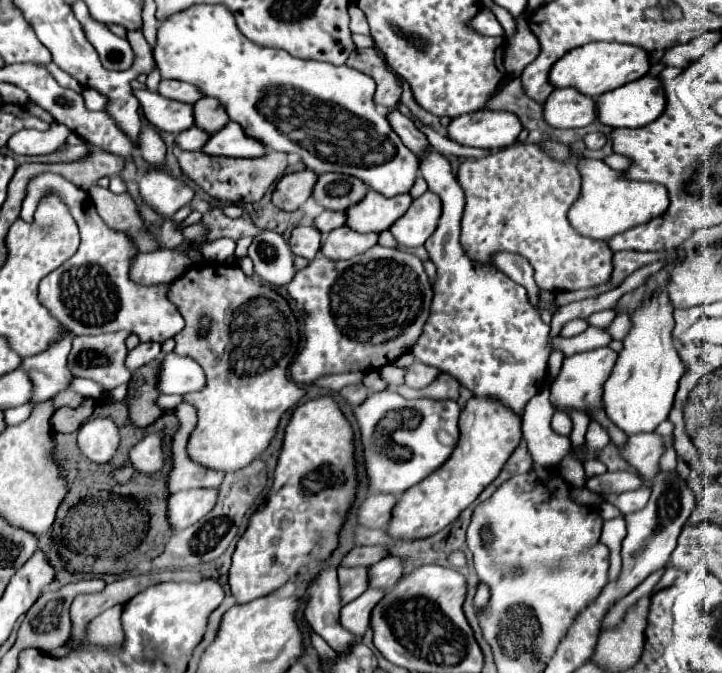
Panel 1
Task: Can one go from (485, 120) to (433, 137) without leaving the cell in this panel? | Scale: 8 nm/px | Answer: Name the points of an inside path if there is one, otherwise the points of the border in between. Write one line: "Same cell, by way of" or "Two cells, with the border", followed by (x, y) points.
Two cells, with the border (446, 134), (449, 140), (459, 143), (461, 146), (489, 149), (492, 151)

